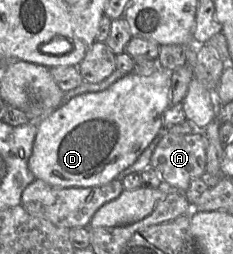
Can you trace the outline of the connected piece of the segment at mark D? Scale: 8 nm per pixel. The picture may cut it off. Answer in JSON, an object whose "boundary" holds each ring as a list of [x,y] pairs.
{"boundary":[[[157,69],[150,75],[126,74],[103,91],[85,92],[66,99],[37,124],[28,168],[35,179],[55,187],[104,185],[131,166],[163,129],[163,115],[169,105],[170,73]]]}

